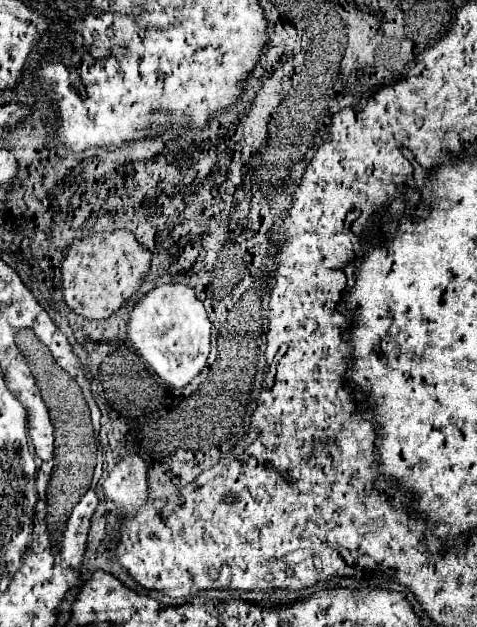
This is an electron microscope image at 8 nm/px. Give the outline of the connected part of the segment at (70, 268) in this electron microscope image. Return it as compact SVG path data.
M127 231L93 233L75 239L65 251L61 263L61 285L65 303L81 317L107 319L115 313L133 293L137 293L141 279L147 275L151 255Z

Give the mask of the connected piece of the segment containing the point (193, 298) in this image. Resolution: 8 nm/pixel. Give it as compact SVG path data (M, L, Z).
M183 283L157 285L153 291L137 299L127 319L127 337L137 353L167 385L177 389L187 385L205 367L209 355L209 333L211 321L203 301L195 295L193 287Z

